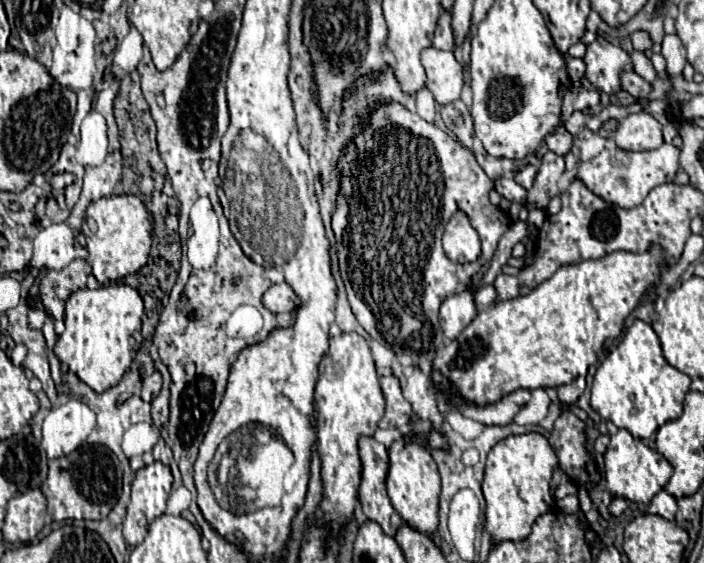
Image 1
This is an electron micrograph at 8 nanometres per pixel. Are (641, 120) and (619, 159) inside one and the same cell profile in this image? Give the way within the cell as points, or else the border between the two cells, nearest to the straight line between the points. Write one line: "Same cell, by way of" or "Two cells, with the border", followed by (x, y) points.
Two cells, with the border (612, 144), (619, 146), (620, 148), (622, 148), (622, 150), (646, 151), (660, 148), (660, 146), (662, 146), (662, 144), (664, 143)

